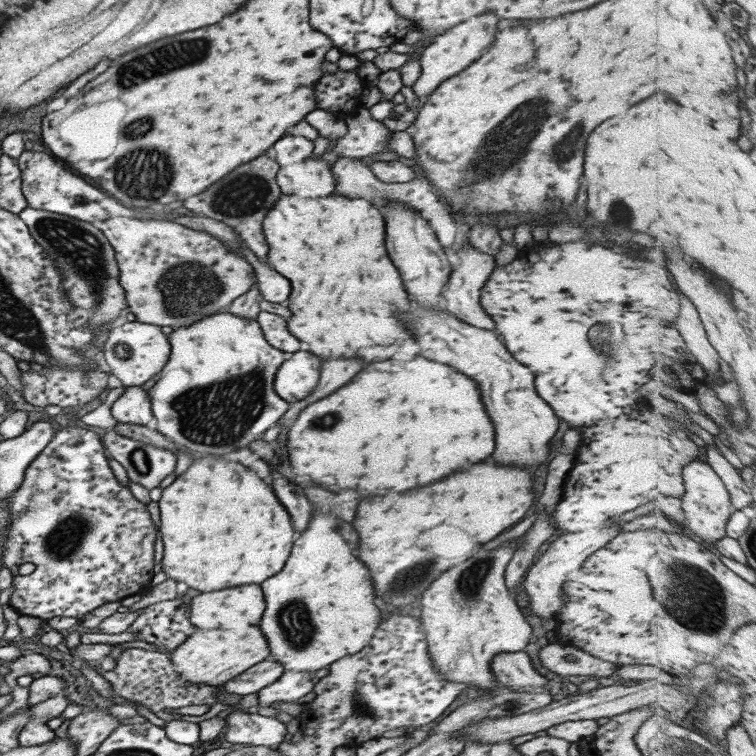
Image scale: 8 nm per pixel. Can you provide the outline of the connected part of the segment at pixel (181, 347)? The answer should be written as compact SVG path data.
M220 311L202 317L193 325L183 326L167 336L171 346L160 379L148 390L153 412L153 427L170 441L202 455L226 455L248 446L258 434L265 433L286 414L291 403L275 393L278 367L289 354L268 344L257 319L247 319Z

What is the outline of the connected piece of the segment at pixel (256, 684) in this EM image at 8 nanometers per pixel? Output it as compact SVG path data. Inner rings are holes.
M264 659L242 672L242 674L227 680L223 687L229 693L242 696L254 694L261 688L276 682L284 671L285 668L279 662Z

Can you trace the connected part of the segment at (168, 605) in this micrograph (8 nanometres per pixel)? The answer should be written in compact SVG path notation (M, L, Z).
M176 597L149 605L141 610L128 632L137 634L138 640L146 644L154 644L160 652L172 652L197 632L186 616L186 607Z

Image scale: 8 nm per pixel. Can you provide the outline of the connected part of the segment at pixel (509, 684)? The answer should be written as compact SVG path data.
M525 650L495 654L491 671L502 686L515 691L542 690L547 679L540 675Z

